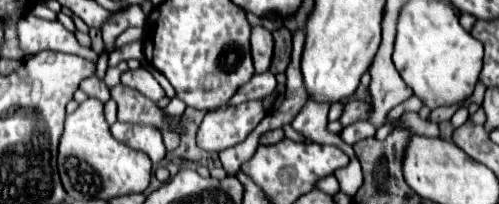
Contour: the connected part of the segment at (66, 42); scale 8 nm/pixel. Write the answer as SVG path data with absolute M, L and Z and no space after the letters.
M20 18L16 24L16 32L18 32L20 50L24 54L56 50L56 52L78 54L92 62L96 62L98 58L98 54L92 48L80 46L76 36L68 32L57 19L48 21L40 20L40 18Z

